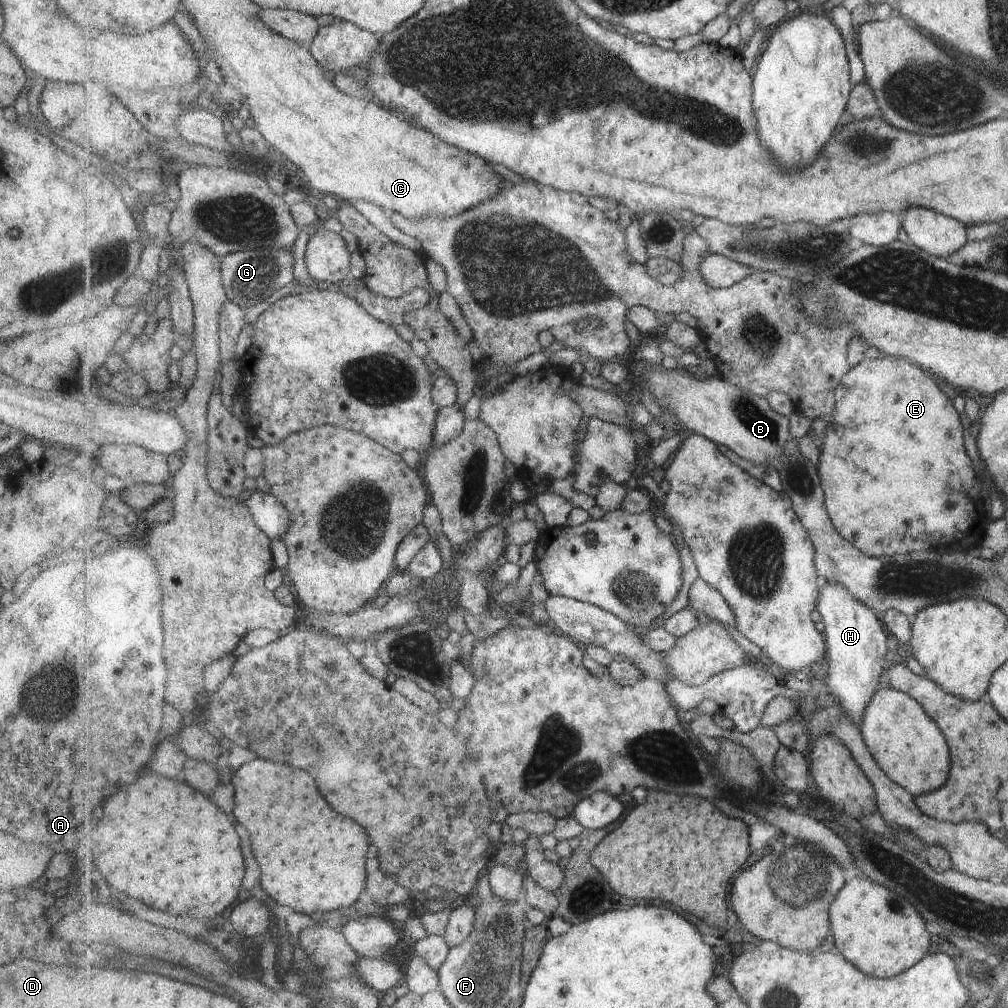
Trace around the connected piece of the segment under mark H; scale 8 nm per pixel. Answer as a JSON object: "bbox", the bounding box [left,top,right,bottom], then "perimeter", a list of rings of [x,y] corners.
{"bbox":[817,581,887,728],"perimeter":[[[821,581],[817,610],[825,626],[826,638],[829,639],[830,666],[825,684],[830,698],[835,698],[843,712],[861,728],[879,682],[887,638],[873,614],[873,609],[859,600],[847,587],[835,581]]]}

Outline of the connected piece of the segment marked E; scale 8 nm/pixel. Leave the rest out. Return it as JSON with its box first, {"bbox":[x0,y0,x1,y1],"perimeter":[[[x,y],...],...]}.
{"bbox":[818,354,989,557],"perimeter":[[[883,354],[875,359],[866,358],[861,364],[852,367],[844,376],[840,386],[836,388],[835,418],[836,429],[829,426],[826,429],[818,471],[822,478],[829,516],[842,537],[845,537],[851,544],[870,557],[895,556],[897,553],[907,554],[925,550],[947,553],[961,552],[979,546],[983,530],[989,521],[987,504],[979,493],[980,489],[977,486],[978,481],[973,472],[971,461],[963,449],[963,431],[959,424],[958,412],[955,411],[951,399],[939,391],[928,373],[902,358],[893,358]]]}

